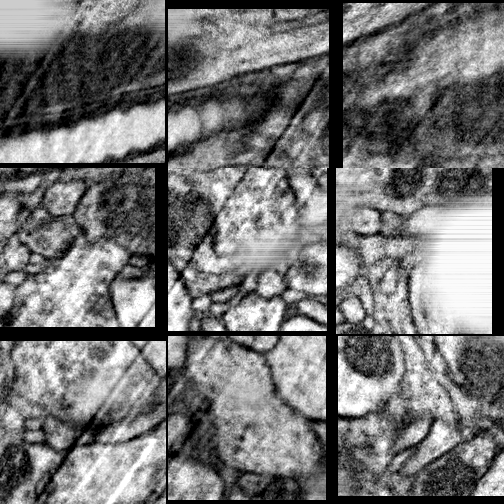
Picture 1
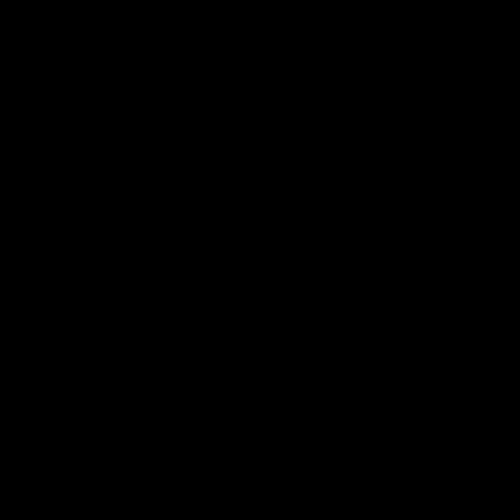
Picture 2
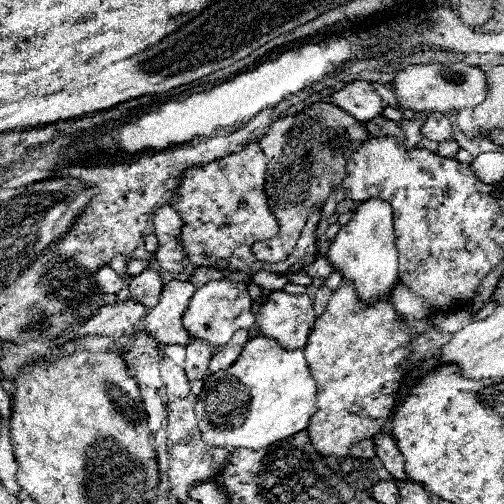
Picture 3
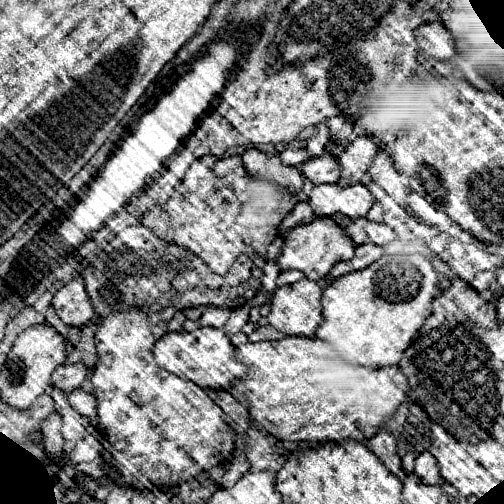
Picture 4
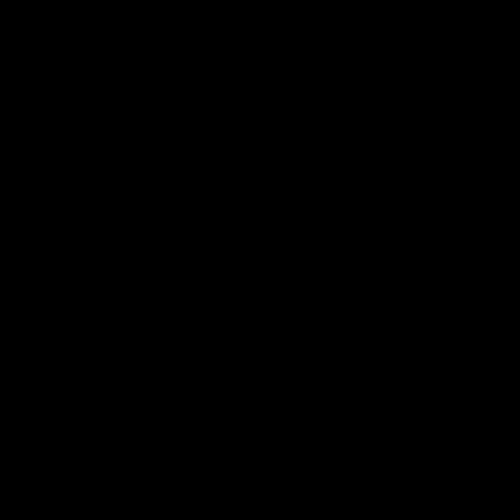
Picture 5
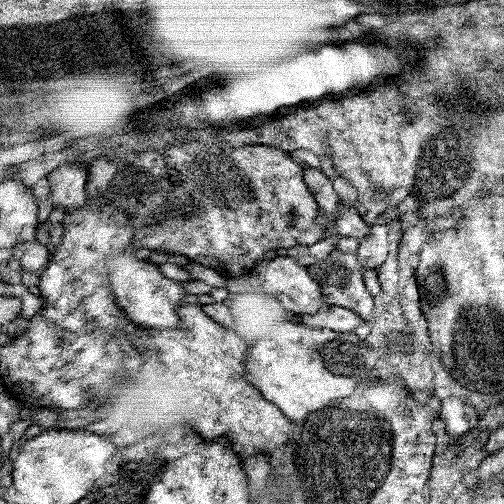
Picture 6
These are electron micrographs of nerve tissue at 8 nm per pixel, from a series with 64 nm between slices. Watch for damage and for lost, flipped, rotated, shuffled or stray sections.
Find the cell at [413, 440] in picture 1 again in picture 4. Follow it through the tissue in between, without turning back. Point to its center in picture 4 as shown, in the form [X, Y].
[486, 282]

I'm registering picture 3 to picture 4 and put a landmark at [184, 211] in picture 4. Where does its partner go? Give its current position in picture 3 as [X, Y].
[236, 174]

